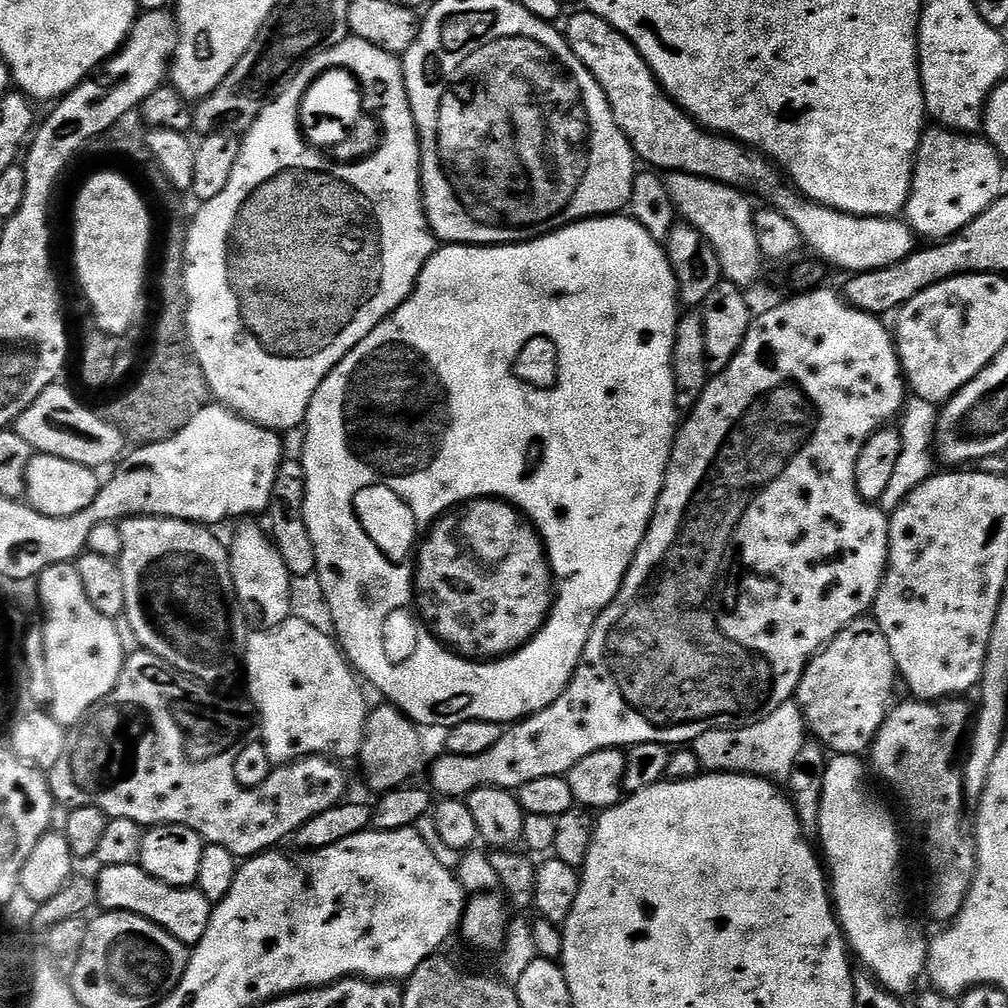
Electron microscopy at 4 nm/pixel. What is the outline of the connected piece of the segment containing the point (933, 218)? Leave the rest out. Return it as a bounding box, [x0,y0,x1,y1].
[905,126,1005,239]

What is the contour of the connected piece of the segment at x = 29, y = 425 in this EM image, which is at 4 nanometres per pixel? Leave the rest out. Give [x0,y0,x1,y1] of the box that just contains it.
[14,382,126,470]

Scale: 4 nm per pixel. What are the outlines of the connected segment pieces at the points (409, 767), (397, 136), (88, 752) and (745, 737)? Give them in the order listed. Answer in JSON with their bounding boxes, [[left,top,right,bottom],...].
[[358,703,420,794],[184,34,438,434],[47,650,346,858],[690,702,806,778]]

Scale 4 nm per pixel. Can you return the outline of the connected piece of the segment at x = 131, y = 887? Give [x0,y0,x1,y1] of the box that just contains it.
[94,863,214,946]

